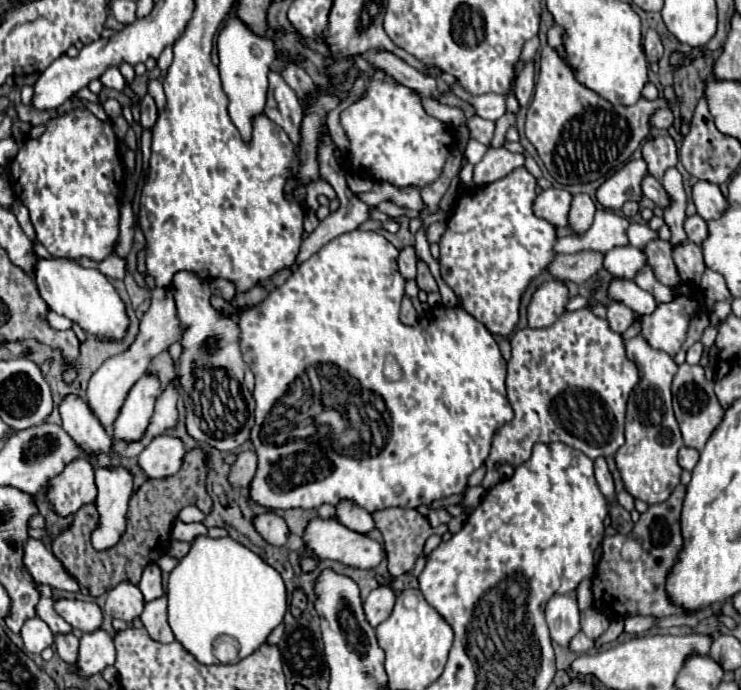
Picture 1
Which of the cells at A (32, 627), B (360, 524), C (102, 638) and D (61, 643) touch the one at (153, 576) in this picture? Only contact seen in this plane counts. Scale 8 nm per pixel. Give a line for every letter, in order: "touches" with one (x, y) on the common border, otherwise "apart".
A: apart
B: apart
C: apart
D: apart

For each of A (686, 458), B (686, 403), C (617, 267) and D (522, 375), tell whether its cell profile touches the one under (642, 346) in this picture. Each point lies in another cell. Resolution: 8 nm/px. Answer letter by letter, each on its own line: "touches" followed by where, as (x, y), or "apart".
A: touches (677, 458)
B: touches (672, 408)
C: apart
D: touches (628, 397)

